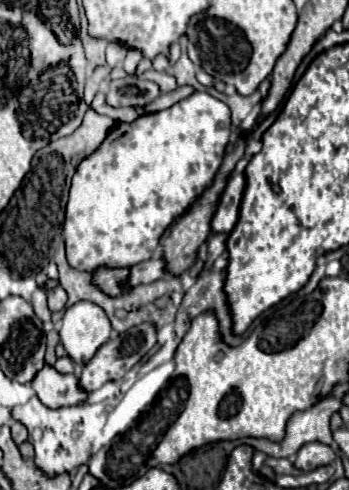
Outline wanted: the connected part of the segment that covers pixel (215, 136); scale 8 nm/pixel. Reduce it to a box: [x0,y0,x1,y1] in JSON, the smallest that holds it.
[64,91,230,271]

